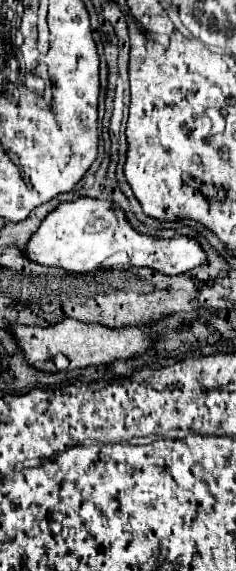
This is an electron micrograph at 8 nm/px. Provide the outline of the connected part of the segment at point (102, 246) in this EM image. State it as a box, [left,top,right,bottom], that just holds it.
[22,198,206,276]

